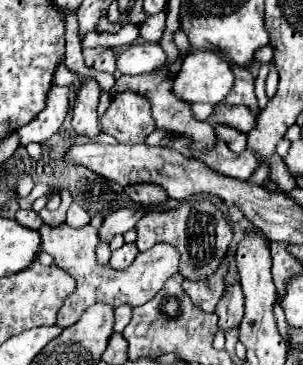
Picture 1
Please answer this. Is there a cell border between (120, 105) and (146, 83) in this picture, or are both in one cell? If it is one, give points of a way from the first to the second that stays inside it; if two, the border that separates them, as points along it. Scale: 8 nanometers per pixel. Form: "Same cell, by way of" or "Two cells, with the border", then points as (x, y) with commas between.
Two cells, with the border (112, 97), (126, 91), (133, 91), (138, 93), (138, 95), (146, 96), (146, 99), (149, 99), (150, 102), (150, 111), (152, 112), (156, 127)

